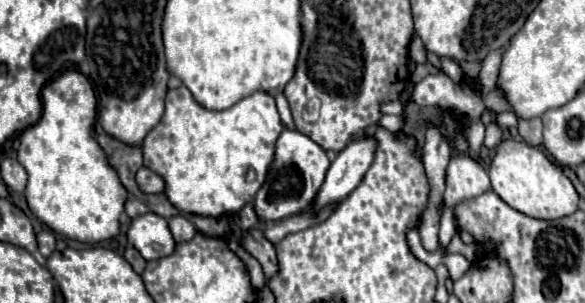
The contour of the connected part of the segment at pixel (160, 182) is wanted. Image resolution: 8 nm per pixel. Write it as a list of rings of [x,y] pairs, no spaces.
[[[142,167],[136,173],[136,181],[138,181],[138,185],[140,185],[140,189],[144,193],[164,193],[164,189],[166,189],[164,179],[158,173],[154,173],[154,171],[146,169],[146,167]]]

